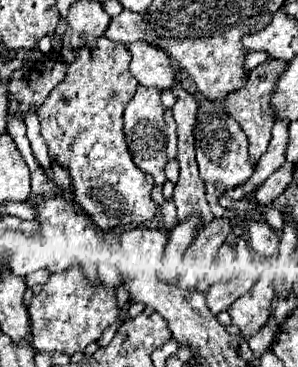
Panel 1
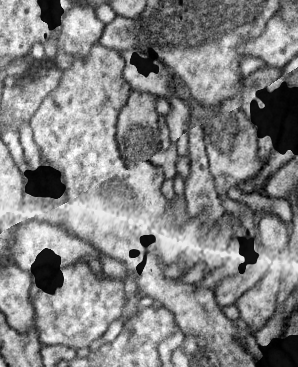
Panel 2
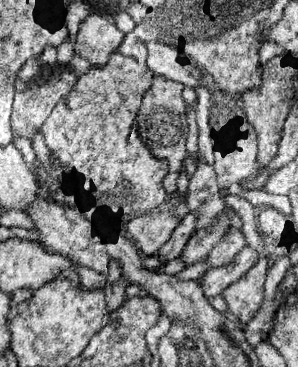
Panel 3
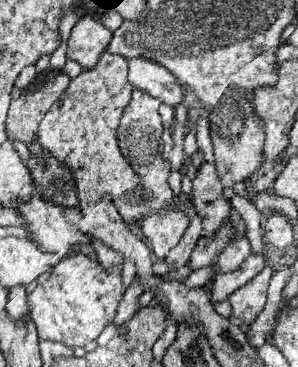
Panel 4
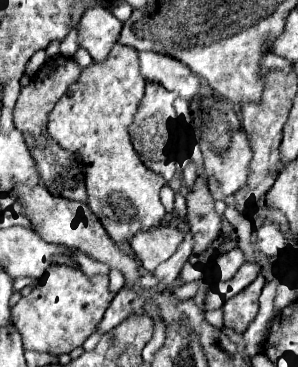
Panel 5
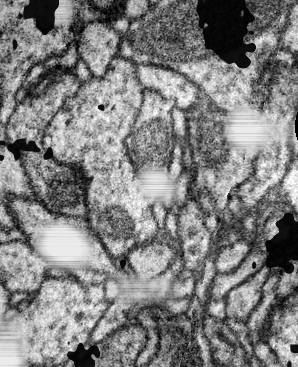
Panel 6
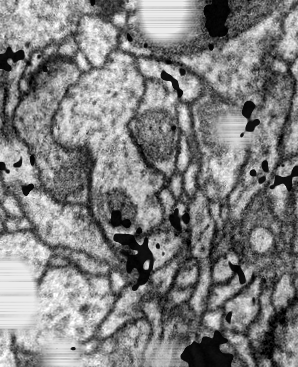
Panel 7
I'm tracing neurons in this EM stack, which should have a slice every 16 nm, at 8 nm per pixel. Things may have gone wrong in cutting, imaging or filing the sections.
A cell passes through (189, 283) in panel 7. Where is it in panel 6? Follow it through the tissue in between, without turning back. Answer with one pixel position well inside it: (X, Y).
(183, 288)

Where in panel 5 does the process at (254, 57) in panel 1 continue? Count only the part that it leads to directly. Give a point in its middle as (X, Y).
(271, 62)

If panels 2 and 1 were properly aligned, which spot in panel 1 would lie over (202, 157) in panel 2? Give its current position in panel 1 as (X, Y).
(192, 165)

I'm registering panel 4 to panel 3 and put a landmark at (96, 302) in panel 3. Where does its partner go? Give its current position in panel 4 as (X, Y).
(113, 287)

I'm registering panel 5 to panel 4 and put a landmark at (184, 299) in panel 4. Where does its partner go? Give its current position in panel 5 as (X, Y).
(175, 308)

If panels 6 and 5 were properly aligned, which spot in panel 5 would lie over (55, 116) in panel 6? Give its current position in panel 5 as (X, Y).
(59, 102)

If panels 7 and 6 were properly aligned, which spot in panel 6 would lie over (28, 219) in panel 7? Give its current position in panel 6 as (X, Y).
(18, 229)

